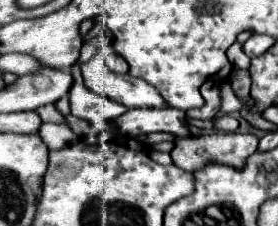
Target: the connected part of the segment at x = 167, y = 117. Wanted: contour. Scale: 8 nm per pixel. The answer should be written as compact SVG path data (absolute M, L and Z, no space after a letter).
M163 107L163 109L129 109L125 115L117 119L117 127L123 135L139 137L147 133L171 133L175 139L189 137L189 123L185 117L185 111L175 107Z

